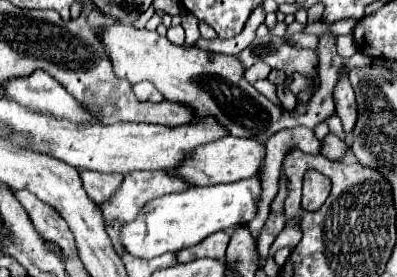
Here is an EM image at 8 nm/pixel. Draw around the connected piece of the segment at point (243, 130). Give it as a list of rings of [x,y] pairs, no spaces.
[[[152,16],[146,24],[148,30],[136,30],[134,26],[126,26],[120,22],[110,22],[104,30],[100,30],[100,40],[104,48],[110,52],[114,74],[118,78],[128,80],[130,84],[138,84],[142,80],[150,80],[156,84],[156,88],[166,96],[170,102],[184,104],[192,110],[194,118],[192,122],[206,120],[208,116],[220,120],[224,128],[228,128],[228,134],[240,136],[240,138],[252,138],[266,144],[266,140],[284,130],[294,128],[298,124],[314,128],[316,124],[324,122],[328,116],[334,114],[334,86],[340,80],[342,72],[350,72],[358,66],[368,66],[372,58],[368,58],[362,52],[356,52],[352,58],[342,58],[336,52],[336,36],[334,34],[322,34],[318,36],[318,58],[320,58],[320,86],[314,94],[314,98],[308,104],[300,104],[294,110],[284,110],[282,106],[272,104],[266,96],[256,92],[256,88],[244,78],[244,64],[236,56],[224,56],[214,54],[198,48],[182,48],[176,44],[170,44],[168,38],[158,36],[156,26],[160,25],[162,18]]]

